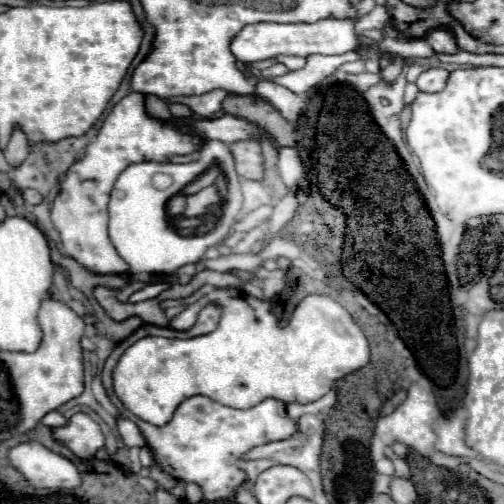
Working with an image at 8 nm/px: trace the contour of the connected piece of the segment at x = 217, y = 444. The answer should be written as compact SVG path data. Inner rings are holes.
M192 396L178 406L174 418L164 426L148 424L134 414L130 414L130 420L136 422L144 434L146 446L154 452L156 464L176 480L198 484L208 502L234 496L234 490L246 480L246 474L236 466L236 462L250 448L276 440L288 440L298 432L296 422L286 414L286 404L276 398L260 402L254 410L236 410L206 396Z

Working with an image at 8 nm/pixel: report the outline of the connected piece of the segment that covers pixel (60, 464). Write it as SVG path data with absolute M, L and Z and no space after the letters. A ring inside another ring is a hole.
M40 442L18 444L8 452L8 458L10 464L36 488L72 490L82 482L76 466L70 460L50 452Z

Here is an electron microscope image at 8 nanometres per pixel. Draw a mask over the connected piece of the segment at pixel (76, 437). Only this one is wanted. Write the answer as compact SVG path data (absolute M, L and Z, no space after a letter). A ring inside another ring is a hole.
M86 412L74 414L66 426L54 428L52 438L70 448L78 458L90 460L104 446L104 436Z

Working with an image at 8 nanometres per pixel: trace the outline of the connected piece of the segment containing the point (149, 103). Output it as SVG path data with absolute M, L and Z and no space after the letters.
M148 96L146 98L146 108L148 108L148 114L158 118L158 120L172 120L172 114L170 114L166 102L156 98L156 96Z

